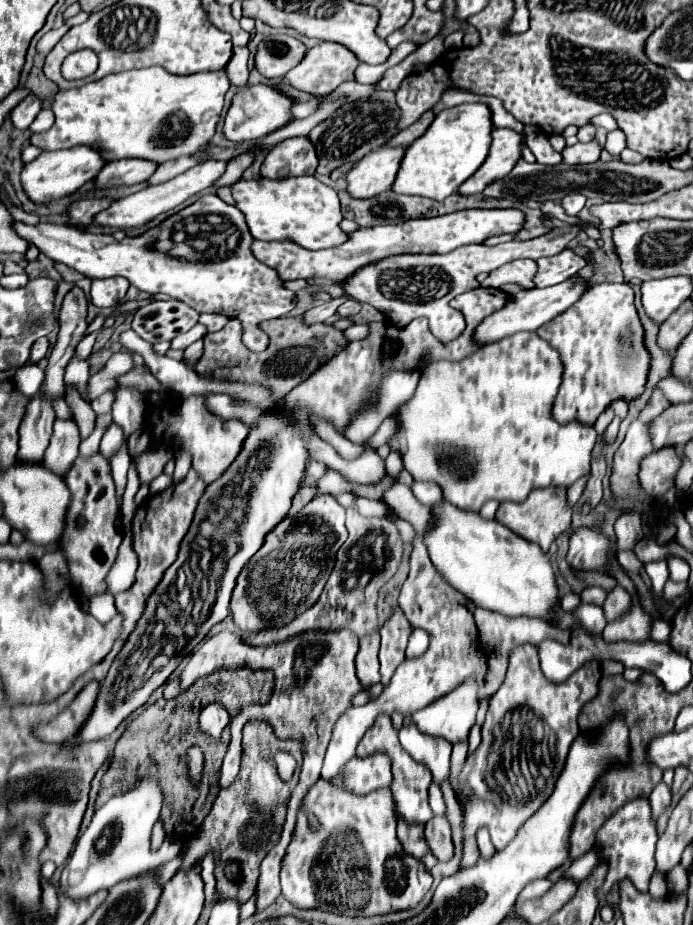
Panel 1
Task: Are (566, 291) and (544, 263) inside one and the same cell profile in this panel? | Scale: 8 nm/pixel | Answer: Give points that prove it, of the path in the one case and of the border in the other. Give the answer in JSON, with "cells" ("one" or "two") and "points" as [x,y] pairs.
{"cells":"two","points":[[534,287],[548,288],[549,286],[554,286],[572,278],[581,268],[584,268],[586,260],[575,254],[572,249]]}

